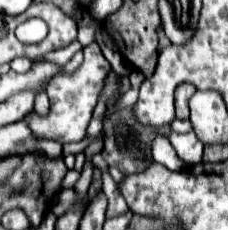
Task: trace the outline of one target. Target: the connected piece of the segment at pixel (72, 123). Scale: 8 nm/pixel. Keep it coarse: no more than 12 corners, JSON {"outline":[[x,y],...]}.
{"outline":[[98,44],[74,74],[48,84],[50,112],[30,112],[34,136],[80,142],[110,64]]}

